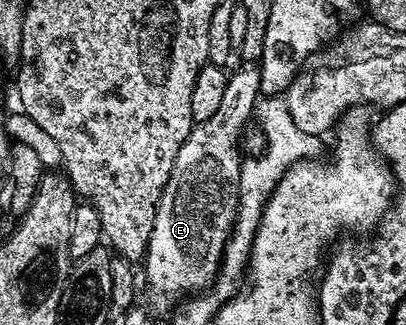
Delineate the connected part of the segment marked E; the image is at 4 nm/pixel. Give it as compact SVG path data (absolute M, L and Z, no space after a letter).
M242 64L242 69L232 70L229 73L229 82L223 90L223 100L219 102L219 108L215 110L215 115L211 115L211 119L196 122L193 130L187 135L187 139L183 143L183 147L179 147L179 155L175 155L175 163L171 167L171 175L167 179L164 191L161 192L161 198L157 204L155 211L155 223L151 227L151 239L149 246L143 258L143 266L145 265L145 277L149 280L149 285L157 293L162 293L165 297L181 297L186 295L197 295L214 284L215 278L221 272L221 256L225 254L225 244L229 242L229 237L233 233L233 224L237 221L237 196L239 195L239 175L241 174L241 162L243 160L242 152L239 146L242 144L242 134L246 126L250 124L251 118L254 116L257 108L257 102L262 96L261 92L261 71L256 64Z

